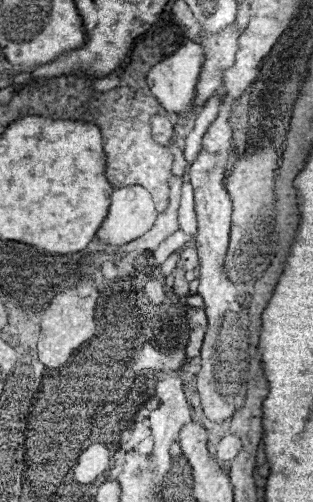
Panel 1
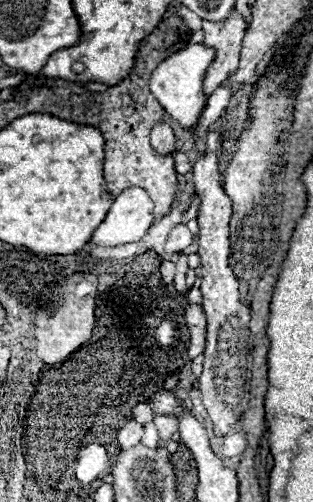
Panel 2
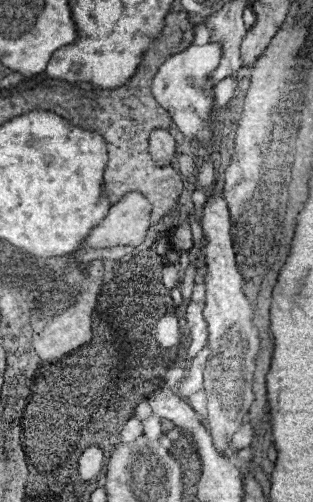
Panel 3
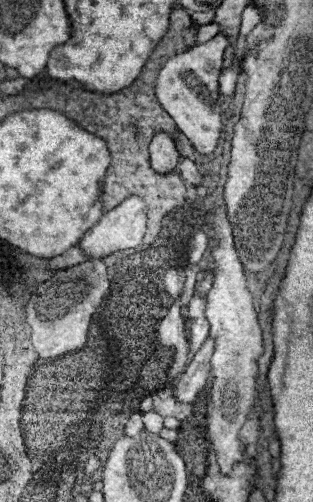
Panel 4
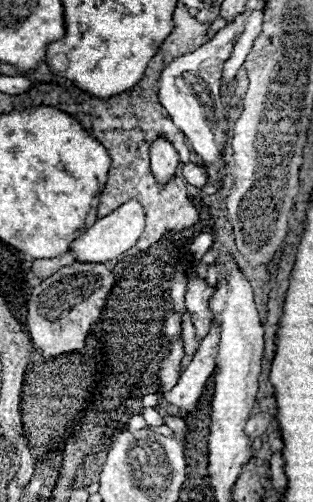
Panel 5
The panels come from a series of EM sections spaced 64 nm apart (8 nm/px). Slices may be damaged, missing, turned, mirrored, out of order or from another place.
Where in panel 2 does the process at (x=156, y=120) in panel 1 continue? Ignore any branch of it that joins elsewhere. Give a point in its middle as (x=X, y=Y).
(x=162, y=137)

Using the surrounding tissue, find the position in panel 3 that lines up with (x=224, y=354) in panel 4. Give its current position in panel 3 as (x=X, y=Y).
(x=224, y=354)

